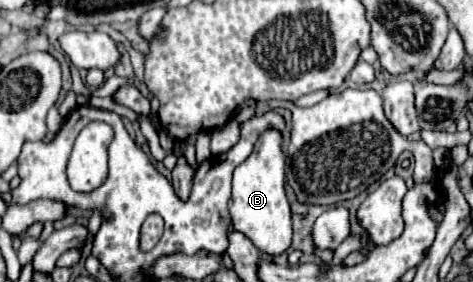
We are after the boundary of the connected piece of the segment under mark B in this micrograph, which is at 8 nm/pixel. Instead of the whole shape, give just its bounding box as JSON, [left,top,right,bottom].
[229,130,291,256]

